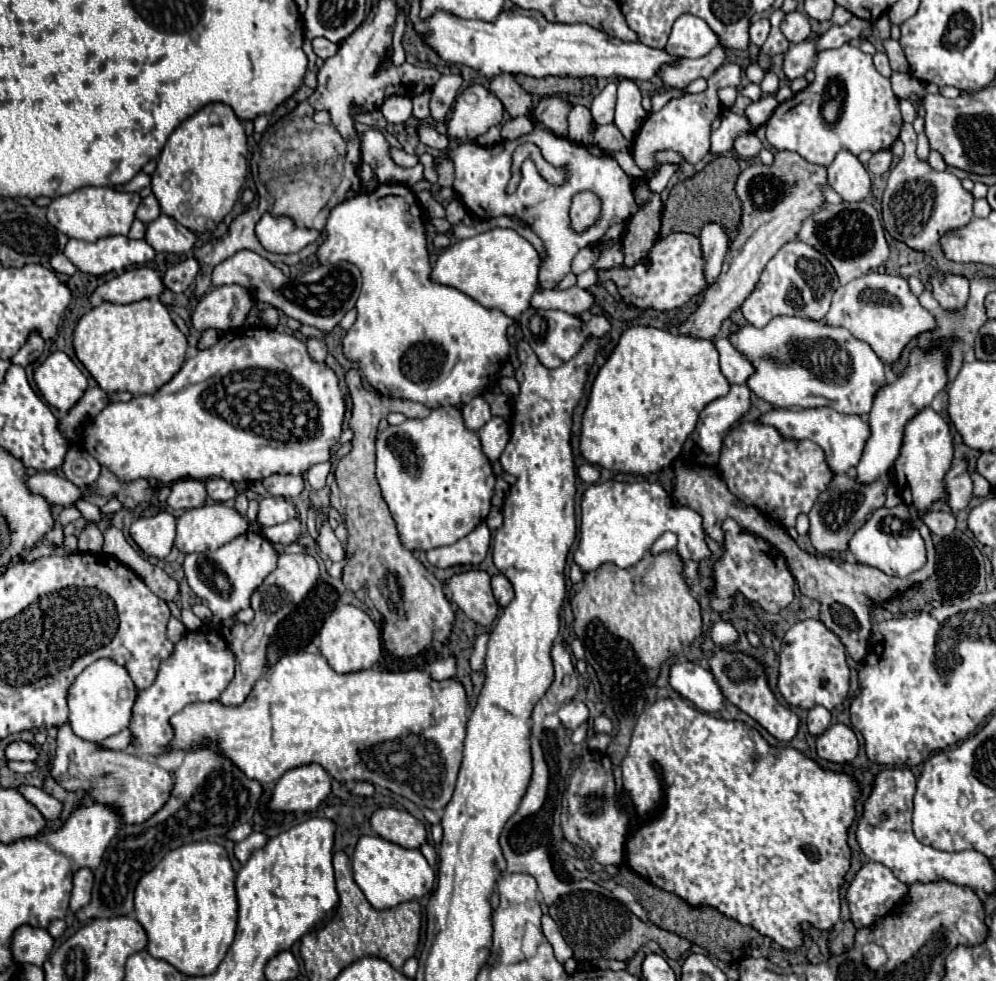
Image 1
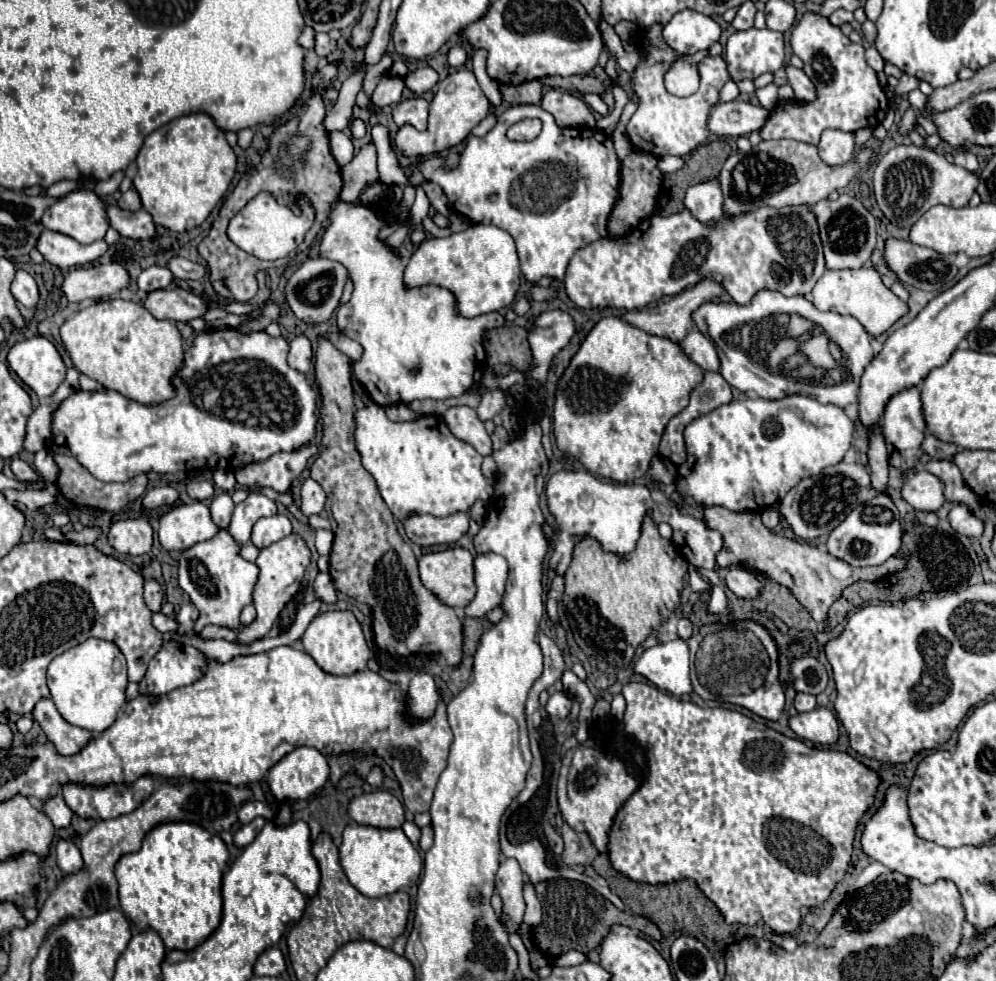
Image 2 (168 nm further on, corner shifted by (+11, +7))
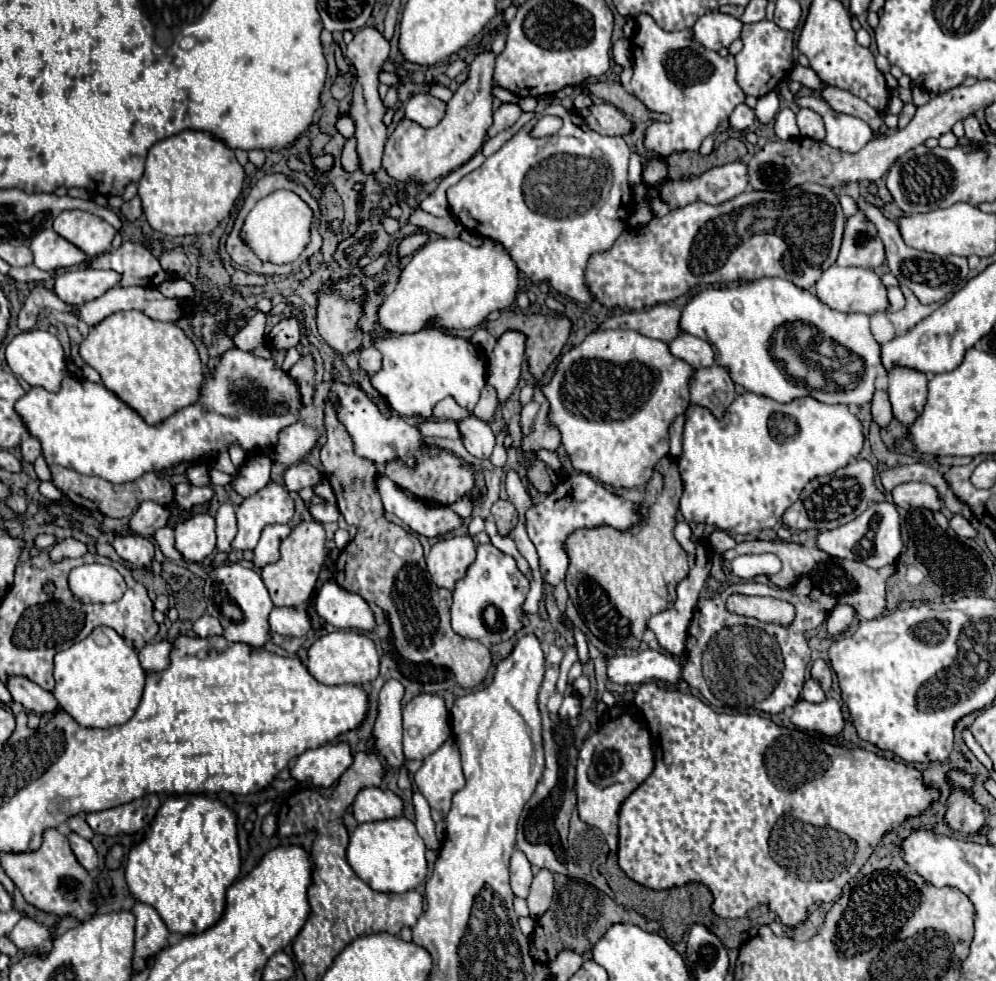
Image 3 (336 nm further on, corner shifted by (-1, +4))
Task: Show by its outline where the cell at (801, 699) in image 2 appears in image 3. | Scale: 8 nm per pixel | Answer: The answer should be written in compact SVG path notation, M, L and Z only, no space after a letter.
M812 678L804 684L802 698L804 698L804 700L808 700L808 702L812 702L812 704L820 704L820 702L824 702L824 700L826 700L824 690L822 690L822 688L818 686L818 682L814 682Z

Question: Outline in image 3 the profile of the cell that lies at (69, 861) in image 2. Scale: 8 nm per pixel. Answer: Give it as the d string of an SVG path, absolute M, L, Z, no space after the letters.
M70 834L70 848L80 866L84 866L88 872L96 872L98 856L96 856L94 846L86 838L80 838L78 834Z

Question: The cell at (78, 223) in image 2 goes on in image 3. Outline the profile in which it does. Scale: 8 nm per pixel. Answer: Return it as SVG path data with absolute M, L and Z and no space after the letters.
M64 210L54 220L54 230L88 256L98 256L110 250L116 236L116 230L106 220L84 210Z

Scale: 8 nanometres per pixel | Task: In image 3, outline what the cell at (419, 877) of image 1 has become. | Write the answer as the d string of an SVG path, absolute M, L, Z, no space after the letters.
M390 818L358 824L346 850L350 868L376 892L408 892L424 882L428 874L426 846L408 818Z

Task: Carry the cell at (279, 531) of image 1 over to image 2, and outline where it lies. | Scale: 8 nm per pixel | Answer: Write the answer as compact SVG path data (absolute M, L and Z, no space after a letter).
M272 515L260 519L252 529L252 543L258 549L266 549L268 545L276 543L278 539L292 533L292 523L286 515Z

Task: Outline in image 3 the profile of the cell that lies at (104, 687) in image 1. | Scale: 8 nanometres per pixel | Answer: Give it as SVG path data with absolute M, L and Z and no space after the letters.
M100 626L88 638L56 654L54 696L60 706L84 728L112 728L126 724L140 702L146 674L134 648L112 628Z

